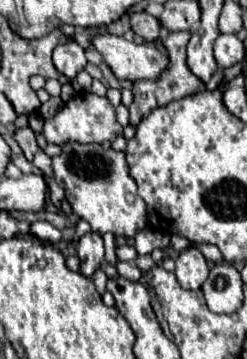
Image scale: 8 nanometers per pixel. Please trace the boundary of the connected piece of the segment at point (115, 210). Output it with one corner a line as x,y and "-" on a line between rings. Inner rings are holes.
65,144
63,152
53,158
57,184
65,190
65,198
73,212
87,220
97,234
113,232
115,236
135,236
145,228
145,204
137,194
137,184
127,172
125,152
103,148
101,144

